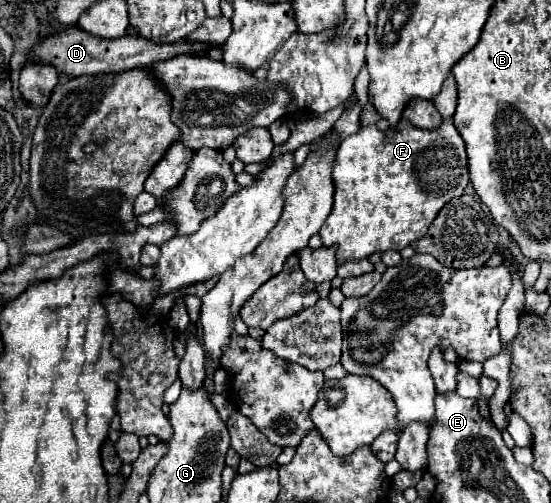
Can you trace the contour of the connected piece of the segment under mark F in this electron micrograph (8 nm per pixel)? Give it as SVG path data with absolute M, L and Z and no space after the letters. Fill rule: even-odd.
M444 119L438 131L424 131L408 121L400 121L388 131L376 127L362 127L358 133L346 137L338 149L332 167L332 183L336 189L336 199L330 217L320 229L322 245L336 245L338 261L358 261L372 253L384 253L388 249L402 251L418 237L426 235L428 225L438 215L438 211L452 199L464 193L468 185L468 161L464 151L464 141L454 129L452 119Z

